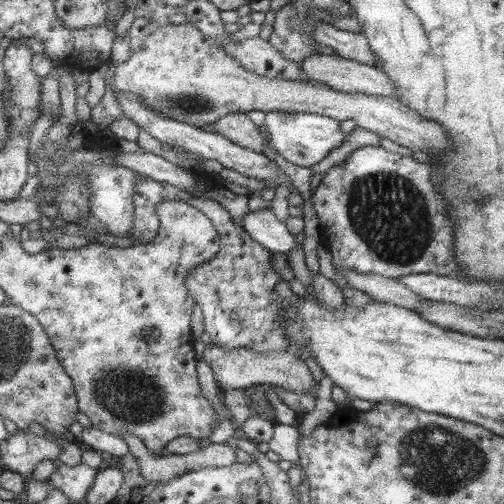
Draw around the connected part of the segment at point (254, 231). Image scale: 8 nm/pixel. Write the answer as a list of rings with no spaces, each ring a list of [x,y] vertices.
[[[271,209],[247,211],[241,217],[241,227],[257,244],[271,253],[287,254],[295,248],[295,237],[285,229],[285,223],[277,220]]]

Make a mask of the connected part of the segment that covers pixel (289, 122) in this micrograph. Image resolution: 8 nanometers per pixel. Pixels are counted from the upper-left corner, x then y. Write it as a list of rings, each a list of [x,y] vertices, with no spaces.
[[[277,111],[265,113],[263,127],[267,132],[267,139],[262,137],[262,144],[267,144],[275,154],[295,166],[311,167],[321,158],[327,156],[333,148],[339,147],[347,134],[341,132],[339,120],[333,120],[317,113],[289,113],[287,119],[281,119]]]

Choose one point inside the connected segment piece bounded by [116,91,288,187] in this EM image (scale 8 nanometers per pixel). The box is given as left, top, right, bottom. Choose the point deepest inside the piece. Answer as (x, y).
(208, 146)

